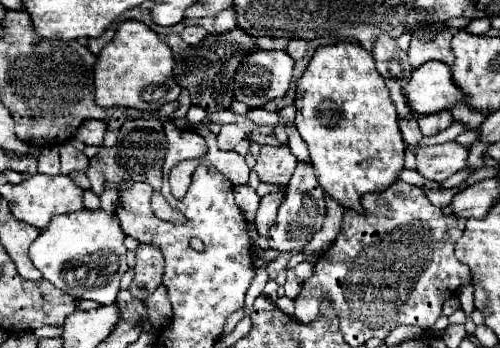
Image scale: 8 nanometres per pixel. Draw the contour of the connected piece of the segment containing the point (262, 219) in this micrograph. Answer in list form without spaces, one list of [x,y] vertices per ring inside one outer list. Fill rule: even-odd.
[[[280,188],[276,194],[268,194],[260,200],[260,208],[258,208],[258,214],[256,214],[256,220],[254,220],[260,236],[266,236],[270,226],[274,224],[276,212],[278,212],[278,206],[282,204],[282,200],[284,200],[284,194],[286,194],[286,190]]]

